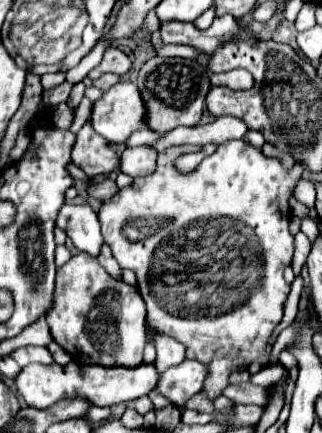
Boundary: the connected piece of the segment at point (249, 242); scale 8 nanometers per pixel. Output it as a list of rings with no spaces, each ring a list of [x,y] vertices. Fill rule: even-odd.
[[[230,141],[218,147],[194,171],[178,171],[178,157],[194,151],[198,151],[198,147],[190,145],[162,151],[156,171],[148,177],[134,179],[130,187],[120,189],[114,199],[102,203],[98,219],[104,241],[110,245],[118,265],[136,273],[140,295],[148,307],[146,343],[154,345],[152,333],[180,341],[186,347],[186,359],[208,367],[202,391],[214,401],[228,385],[228,377],[234,369],[244,369],[252,363],[266,365],[270,361],[268,351],[274,329],[284,317],[284,303],[290,293],[290,285],[284,281],[284,269],[292,265],[294,257],[294,235],[288,231],[288,197],[304,169],[286,169],[278,159],[264,157],[262,151],[244,141]],[[170,273],[182,275],[178,285],[170,281]]]

